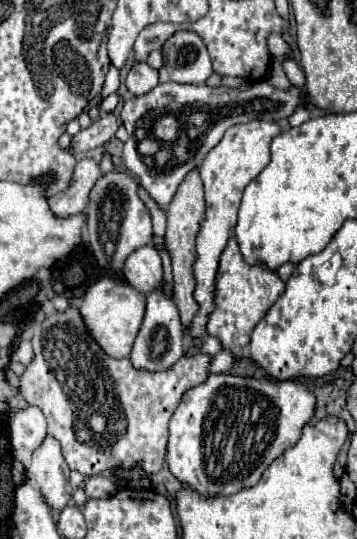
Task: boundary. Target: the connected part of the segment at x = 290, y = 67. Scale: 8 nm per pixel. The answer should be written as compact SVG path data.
M290 58L290 60L286 60L286 62L282 64L282 68L284 68L284 72L286 72L290 84L296 86L296 88L302 92L302 86L304 86L304 72L298 68L298 64Z

